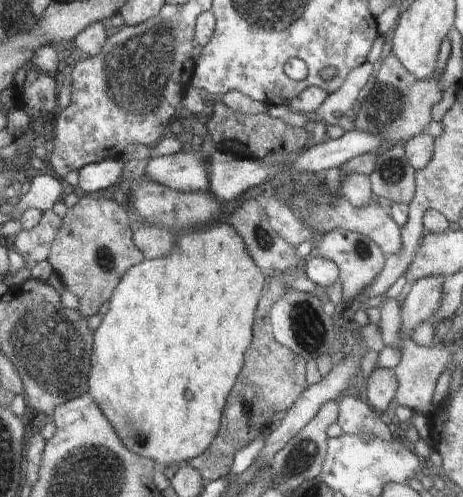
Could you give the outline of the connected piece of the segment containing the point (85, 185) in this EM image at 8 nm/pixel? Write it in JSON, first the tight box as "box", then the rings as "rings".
{"box":[78,159,124,192],"rings":[[[107,159],[98,163],[84,166],[80,172],[78,186],[84,192],[100,192],[122,178],[124,159]]]}

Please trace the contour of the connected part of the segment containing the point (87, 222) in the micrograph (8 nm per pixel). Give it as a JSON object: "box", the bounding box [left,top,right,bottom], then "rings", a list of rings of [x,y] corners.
{"box":[47,196,144,317],"rings":[[[82,196],[80,201],[64,216],[62,227],[56,232],[51,252],[47,261],[52,265],[54,272],[62,280],[64,287],[70,293],[80,299],[78,312],[83,317],[91,317],[99,312],[100,304],[113,297],[112,292],[117,288],[125,274],[144,261],[141,250],[132,242],[132,230],[130,230],[130,218],[128,212],[108,198],[94,198],[94,196]]]}

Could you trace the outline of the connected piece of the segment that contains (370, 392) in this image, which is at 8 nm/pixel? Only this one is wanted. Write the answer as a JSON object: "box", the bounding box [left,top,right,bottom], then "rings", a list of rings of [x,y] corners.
{"box":[364,369,398,415],"rings":[[[374,369],[372,375],[366,378],[367,384],[364,388],[368,406],[381,415],[385,412],[395,399],[398,380],[393,369]]]}

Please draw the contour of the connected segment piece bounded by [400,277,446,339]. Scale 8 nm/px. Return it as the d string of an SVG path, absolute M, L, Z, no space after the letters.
M427 277L414 281L405 302L402 302L401 307L401 336L404 339L411 339L414 330L425 321L428 322L429 317L432 317L439 308L441 302L441 287L445 282L446 277Z

